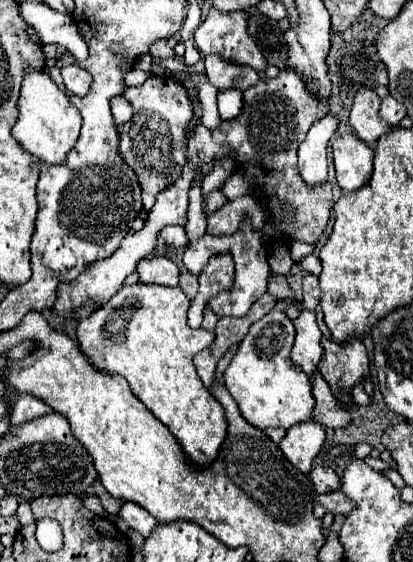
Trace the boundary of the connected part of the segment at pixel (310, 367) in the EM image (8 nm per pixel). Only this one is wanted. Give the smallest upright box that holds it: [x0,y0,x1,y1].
[291,309,323,377]

